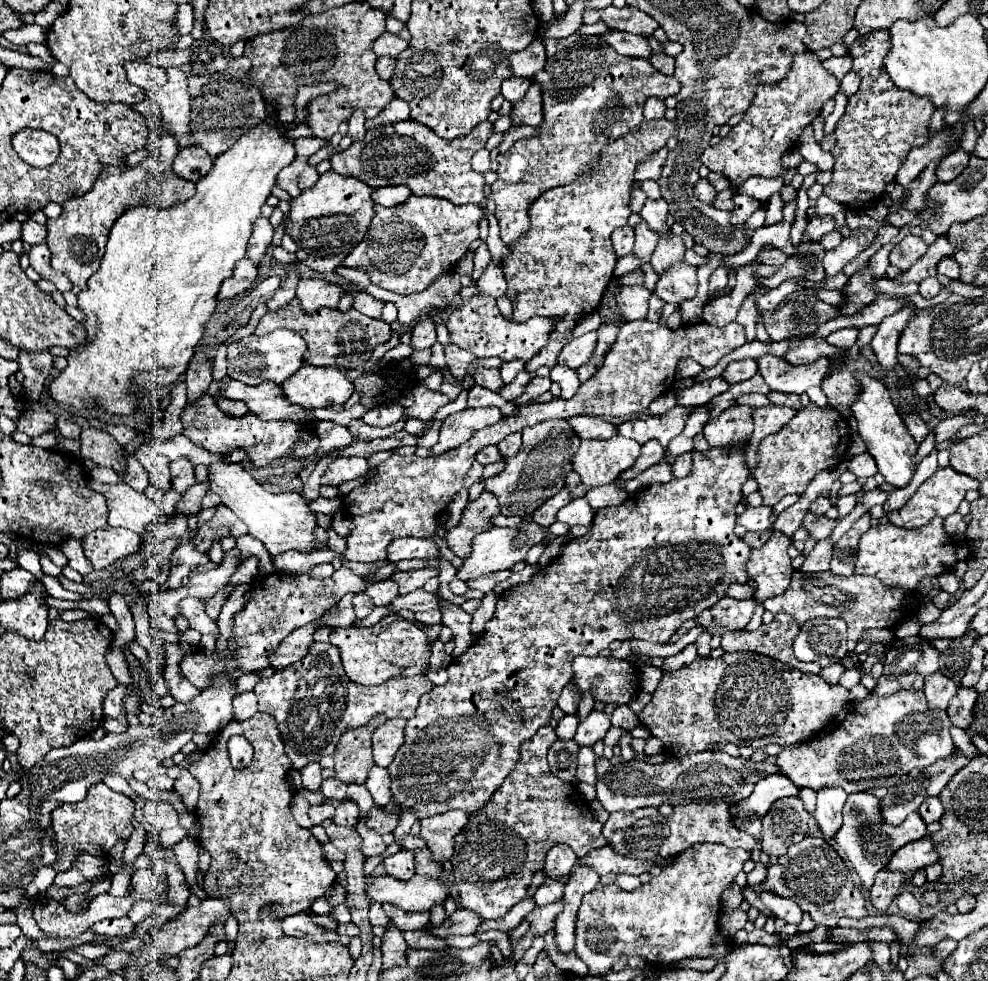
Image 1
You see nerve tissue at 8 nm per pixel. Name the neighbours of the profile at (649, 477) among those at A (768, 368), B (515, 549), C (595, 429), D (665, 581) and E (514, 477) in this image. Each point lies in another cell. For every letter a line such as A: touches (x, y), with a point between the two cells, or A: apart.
A: apart
B: apart
C: apart
D: touches (651, 484)
E: apart

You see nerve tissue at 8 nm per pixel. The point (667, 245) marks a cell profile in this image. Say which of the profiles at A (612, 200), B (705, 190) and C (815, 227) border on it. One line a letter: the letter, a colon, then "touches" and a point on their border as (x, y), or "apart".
A: apart
B: apart
C: apart

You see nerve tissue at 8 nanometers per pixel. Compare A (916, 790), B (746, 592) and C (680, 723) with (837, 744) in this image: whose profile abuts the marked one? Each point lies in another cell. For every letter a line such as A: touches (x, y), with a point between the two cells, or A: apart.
A: touches (922, 768)
B: apart
C: touches (824, 727)

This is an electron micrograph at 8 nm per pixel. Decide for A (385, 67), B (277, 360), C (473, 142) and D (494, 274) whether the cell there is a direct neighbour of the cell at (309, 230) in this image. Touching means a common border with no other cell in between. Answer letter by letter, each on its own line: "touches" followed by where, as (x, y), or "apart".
A: apart
B: apart
C: touches (354, 177)
D: apart

